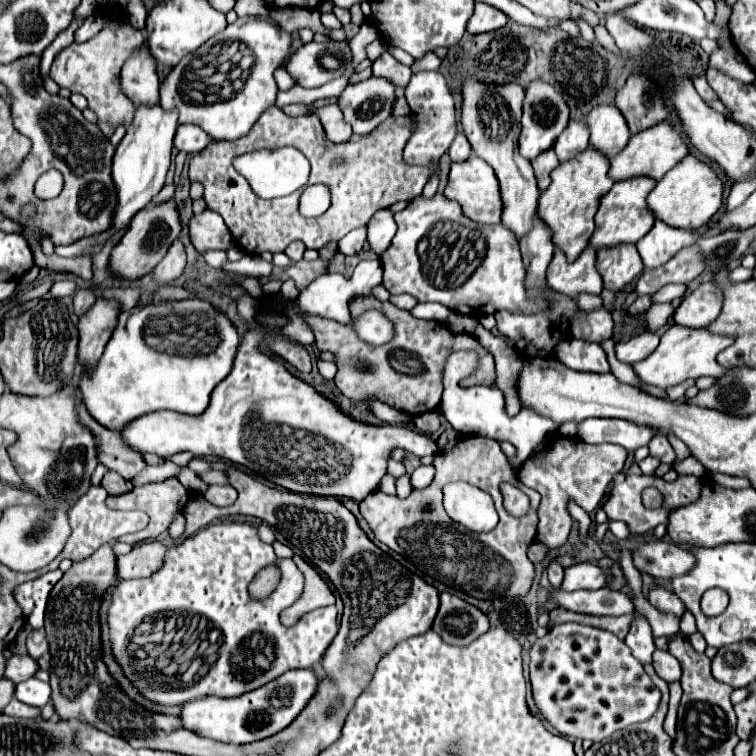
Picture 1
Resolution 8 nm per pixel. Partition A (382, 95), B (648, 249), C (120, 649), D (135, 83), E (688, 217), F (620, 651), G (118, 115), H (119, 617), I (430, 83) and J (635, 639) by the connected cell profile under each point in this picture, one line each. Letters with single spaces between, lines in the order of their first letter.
A
B
C H
D
E
F
G
I
J

